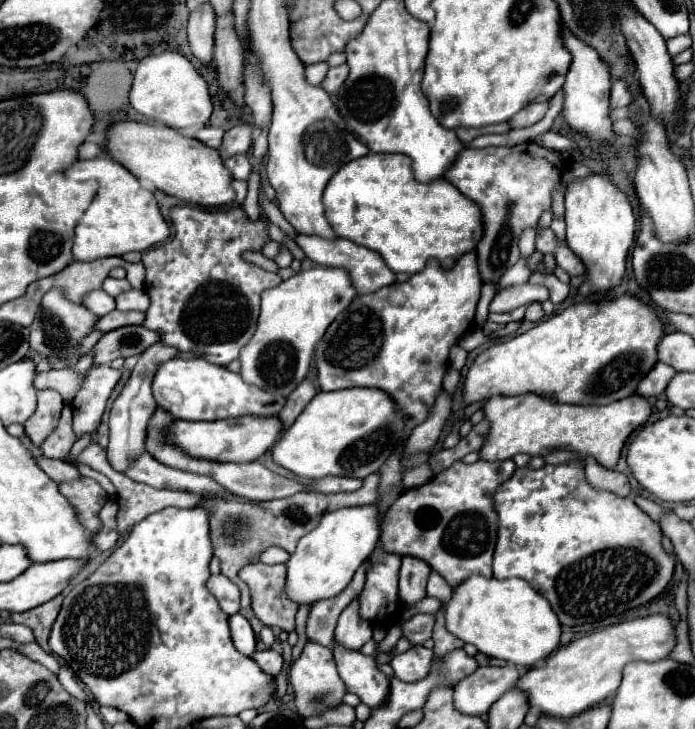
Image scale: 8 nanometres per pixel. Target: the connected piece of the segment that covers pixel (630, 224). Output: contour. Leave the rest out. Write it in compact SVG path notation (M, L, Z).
M590 174L566 186L566 244L586 266L586 282L580 286L584 296L612 290L620 284L626 270L628 248L634 242L636 218L628 198L610 180Z

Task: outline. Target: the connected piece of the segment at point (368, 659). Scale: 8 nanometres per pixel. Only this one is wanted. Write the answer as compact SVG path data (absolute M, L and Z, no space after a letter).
M336 644L334 660L340 678L348 686L348 692L360 696L360 700L370 708L384 704L388 696L390 680L384 672L378 670L374 656L364 656L358 650L342 648L342 644Z

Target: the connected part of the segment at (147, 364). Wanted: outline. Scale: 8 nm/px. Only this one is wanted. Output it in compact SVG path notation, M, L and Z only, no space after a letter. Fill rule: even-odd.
M156 342L154 346L150 346L138 360L138 364L134 366L126 386L122 388L120 396L114 400L112 410L110 410L110 444L108 444L108 460L112 464L114 470L124 472L128 468L128 464L132 462L132 458L136 458L140 452L144 452L144 434L146 434L146 424L150 420L150 416L156 410L156 400L150 396L150 384L152 378L156 374L158 364L176 358L178 350L172 346L164 346L160 342Z

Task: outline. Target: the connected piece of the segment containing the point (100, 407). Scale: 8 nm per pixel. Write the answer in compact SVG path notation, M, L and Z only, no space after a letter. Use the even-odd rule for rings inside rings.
M96 366L88 372L76 398L72 400L72 412L74 412L72 428L76 438L94 432L94 428L100 424L102 412L106 408L106 400L110 398L120 376L122 372L110 366Z

